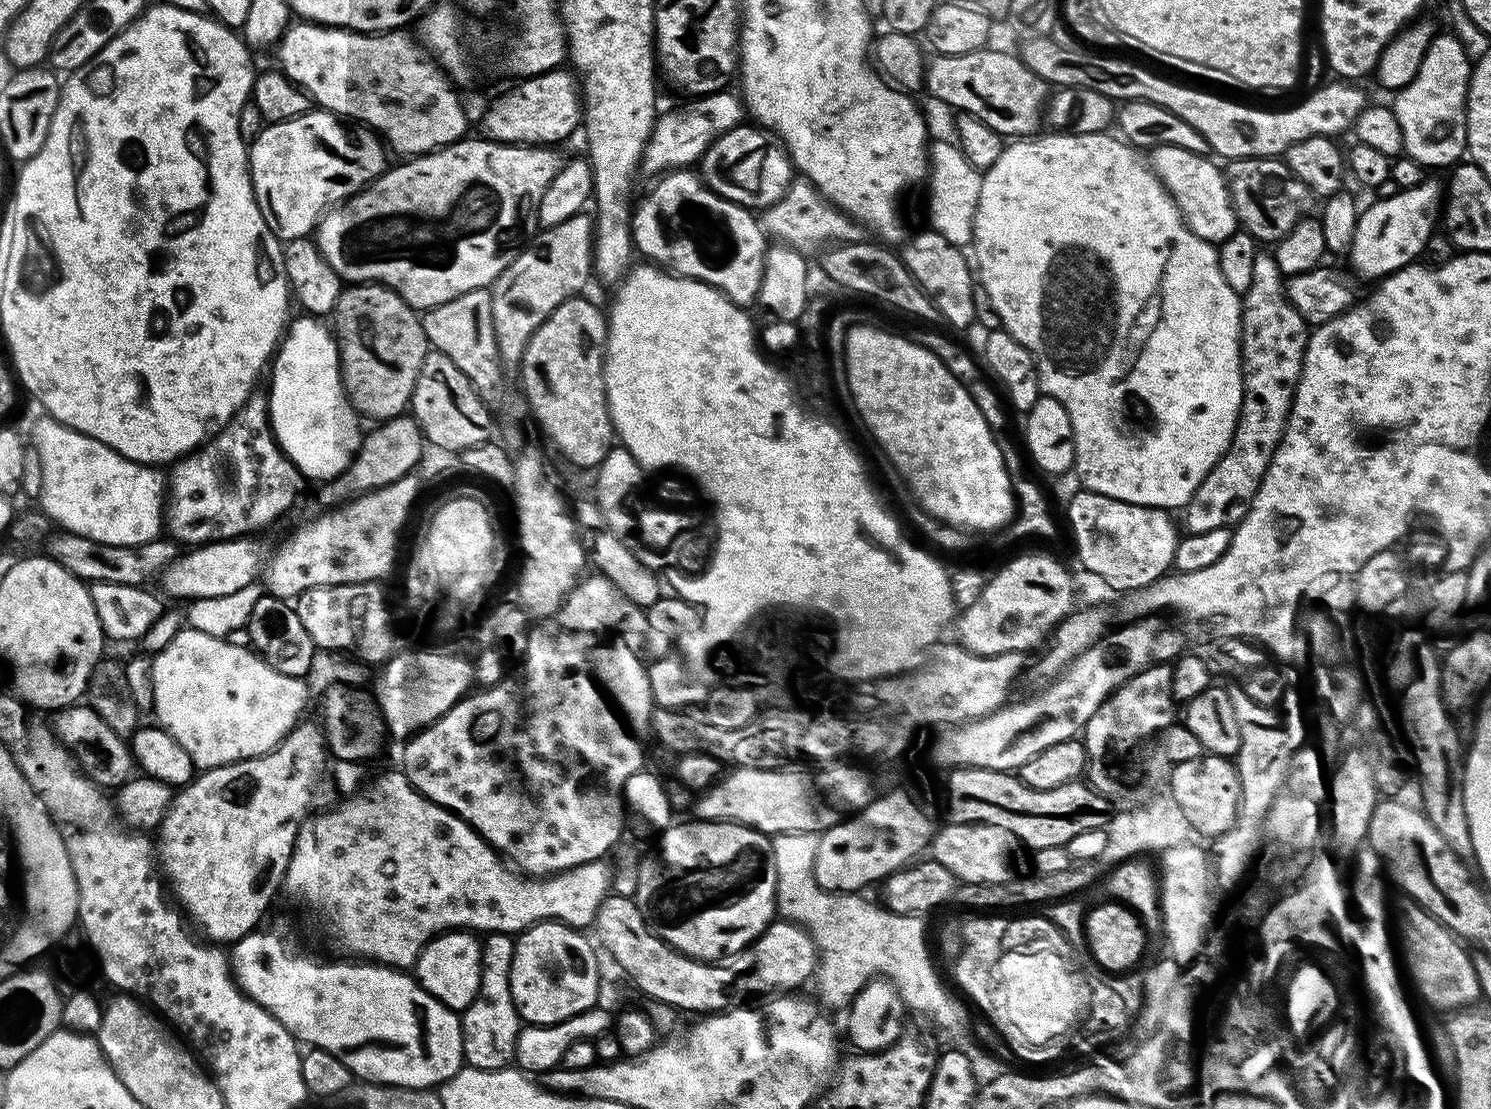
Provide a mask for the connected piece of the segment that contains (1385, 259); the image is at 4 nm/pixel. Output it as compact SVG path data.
M1421 179L1414 188L1399 190L1390 197L1380 198L1361 211L1350 249L1352 264L1364 276L1383 278L1413 263L1428 244L1432 227L1442 212L1442 184Z

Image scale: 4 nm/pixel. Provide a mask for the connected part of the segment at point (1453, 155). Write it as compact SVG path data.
M1454 34L1447 35L1433 35L1418 66L1418 74L1395 93L1396 101L1390 104L1402 130L1403 155L1418 161L1425 169L1447 169L1455 165L1468 147L1466 97L1474 64L1465 54L1459 38Z

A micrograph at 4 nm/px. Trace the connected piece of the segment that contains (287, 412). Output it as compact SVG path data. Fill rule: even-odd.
M300 314L287 325L286 335L281 339L270 364L270 372L276 377L272 380L272 393L268 396L268 416L272 419L271 435L276 435L275 443L279 451L295 464L301 477L319 482L329 482L350 467L360 448L362 431L358 413L344 394L344 381L340 378L340 349L337 348L333 333L317 317Z

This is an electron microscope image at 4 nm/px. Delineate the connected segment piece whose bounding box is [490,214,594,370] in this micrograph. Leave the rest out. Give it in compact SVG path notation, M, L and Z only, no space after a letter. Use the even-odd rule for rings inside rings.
M574 215L560 225L545 227L536 241L533 239L527 246L521 247L514 262L510 262L510 266L506 266L506 270L502 270L500 277L490 286L492 325L500 351L499 359L505 369L521 367L528 339L561 301L579 297L584 292L588 275L593 275L594 220L591 215L586 215Z

